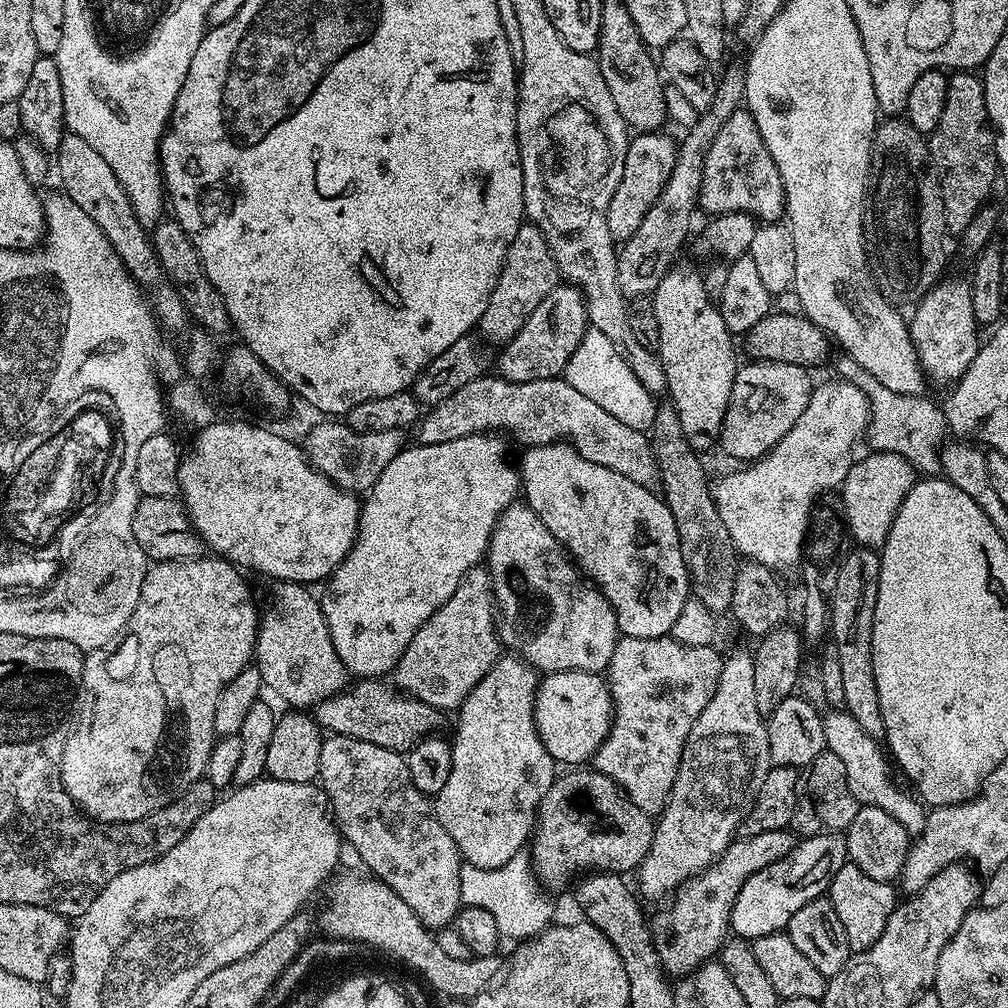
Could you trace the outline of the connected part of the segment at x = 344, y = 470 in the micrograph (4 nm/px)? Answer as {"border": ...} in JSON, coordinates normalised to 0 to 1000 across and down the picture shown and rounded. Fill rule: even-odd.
{"border":[[[329,415],[322,418],[322,421],[312,422],[306,429],[306,455],[320,472],[327,474],[340,488],[364,489],[365,485],[371,482],[371,478],[375,478],[379,466],[387,462],[389,455],[403,440],[400,432],[391,427],[353,429],[346,425],[344,420],[334,419]]]}

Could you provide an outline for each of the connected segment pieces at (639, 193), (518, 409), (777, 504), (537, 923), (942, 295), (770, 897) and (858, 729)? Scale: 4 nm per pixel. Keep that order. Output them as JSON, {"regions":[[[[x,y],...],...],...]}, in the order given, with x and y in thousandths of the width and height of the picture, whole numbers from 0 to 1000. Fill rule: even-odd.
{"regions":[[[[658,130],[637,131],[628,134],[623,140],[621,161],[617,169],[617,181],[613,181],[613,188],[609,188],[609,196],[605,196],[605,204],[601,207],[601,224],[605,228],[608,239],[623,238],[637,218],[641,210],[649,204],[650,198],[657,192],[662,178],[669,168],[672,151],[672,140],[658,135]]],[[[477,371],[471,373],[458,387],[450,387],[442,399],[435,399],[428,402],[420,410],[419,416],[412,422],[412,436],[419,440],[434,440],[435,438],[450,438],[450,435],[462,435],[471,429],[488,431],[492,425],[501,425],[504,429],[513,429],[521,438],[521,441],[542,440],[545,438],[563,438],[571,445],[577,454],[589,458],[593,462],[601,462],[617,474],[625,474],[625,478],[633,478],[633,482],[650,485],[656,479],[653,458],[650,448],[647,445],[647,438],[643,429],[629,427],[629,423],[621,423],[621,419],[613,419],[609,411],[602,407],[597,407],[593,399],[588,399],[586,395],[581,395],[581,391],[576,391],[565,383],[559,375],[547,373],[538,375],[530,379],[506,379],[499,377],[494,371]]],[[[824,376],[807,384],[796,415],[762,449],[741,462],[731,463],[731,468],[716,473],[711,480],[709,477],[705,485],[729,547],[767,565],[793,561],[807,500],[818,488],[836,481],[847,459],[845,443],[852,437],[854,439],[861,428],[863,403],[859,391],[842,377]]],[[[520,847],[502,855],[502,859],[472,861],[461,856],[456,863],[457,894],[463,899],[478,899],[478,903],[486,903],[490,915],[494,915],[497,930],[504,932],[505,929],[511,935],[526,933],[549,916],[548,893],[543,888],[547,889],[532,872],[527,852]]],[[[934,277],[929,285],[913,295],[908,303],[909,311],[903,313],[905,338],[918,374],[924,380],[926,377],[938,383],[943,383],[956,374],[974,340],[973,334],[968,334],[970,322],[966,315],[963,281],[959,277],[940,277]]],[[[814,825],[795,832],[784,843],[782,849],[761,857],[736,879],[726,900],[725,924],[743,935],[760,927],[778,925],[784,911],[808,891],[818,888],[827,867],[841,853],[841,839],[836,828]]],[[[821,704],[816,707],[817,712],[817,736],[820,745],[831,748],[835,760],[839,760],[839,780],[843,780],[843,788],[852,798],[867,800],[879,804],[901,824],[902,830],[908,831],[915,827],[917,822],[917,811],[919,802],[908,789],[900,790],[895,783],[891,782],[881,768],[882,753],[874,735],[868,730],[859,728],[851,716],[842,706],[836,704]],[[878,750],[878,752],[877,752]]]]}

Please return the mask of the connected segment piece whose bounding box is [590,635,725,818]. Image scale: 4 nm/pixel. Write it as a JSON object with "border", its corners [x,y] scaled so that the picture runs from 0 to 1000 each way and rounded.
{"border":[[[616,630],[609,641],[609,649],[601,664],[603,685],[607,689],[607,719],[585,758],[590,765],[608,774],[623,789],[625,796],[645,811],[654,811],[663,799],[681,732],[696,704],[700,704],[700,696],[708,692],[708,685],[712,685],[719,652],[713,651],[708,644],[706,639],[681,641],[668,635],[666,630],[653,633]]]}

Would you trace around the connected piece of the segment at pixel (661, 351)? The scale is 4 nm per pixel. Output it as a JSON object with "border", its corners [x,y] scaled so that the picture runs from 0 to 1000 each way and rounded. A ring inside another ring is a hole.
{"border":[[[668,265],[646,295],[649,312],[653,312],[653,352],[663,380],[661,389],[671,404],[681,438],[689,446],[709,445],[732,364],[730,349],[726,346],[727,330],[723,329],[711,299],[700,292],[693,269]]]}

